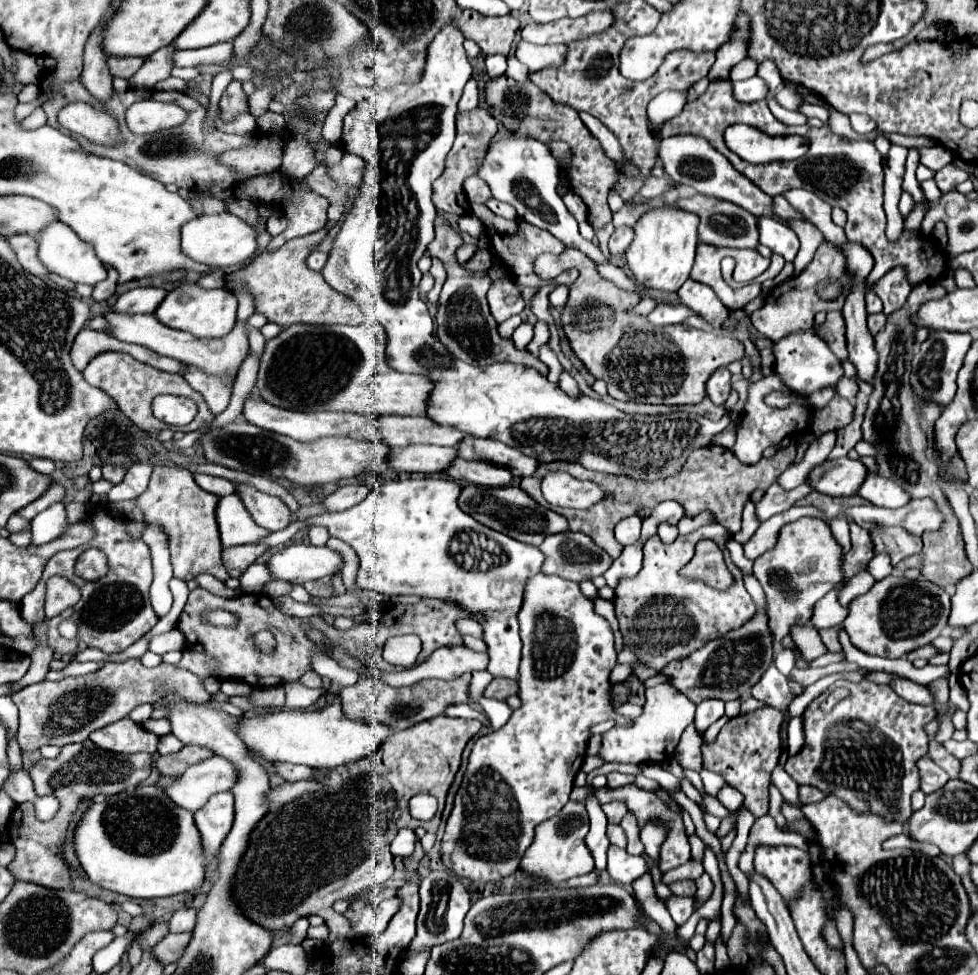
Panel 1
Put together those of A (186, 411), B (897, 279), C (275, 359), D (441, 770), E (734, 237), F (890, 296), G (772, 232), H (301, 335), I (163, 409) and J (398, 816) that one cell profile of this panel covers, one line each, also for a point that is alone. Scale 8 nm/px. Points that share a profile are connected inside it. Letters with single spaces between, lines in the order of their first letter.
A I
B F
C H
D J
E
G

